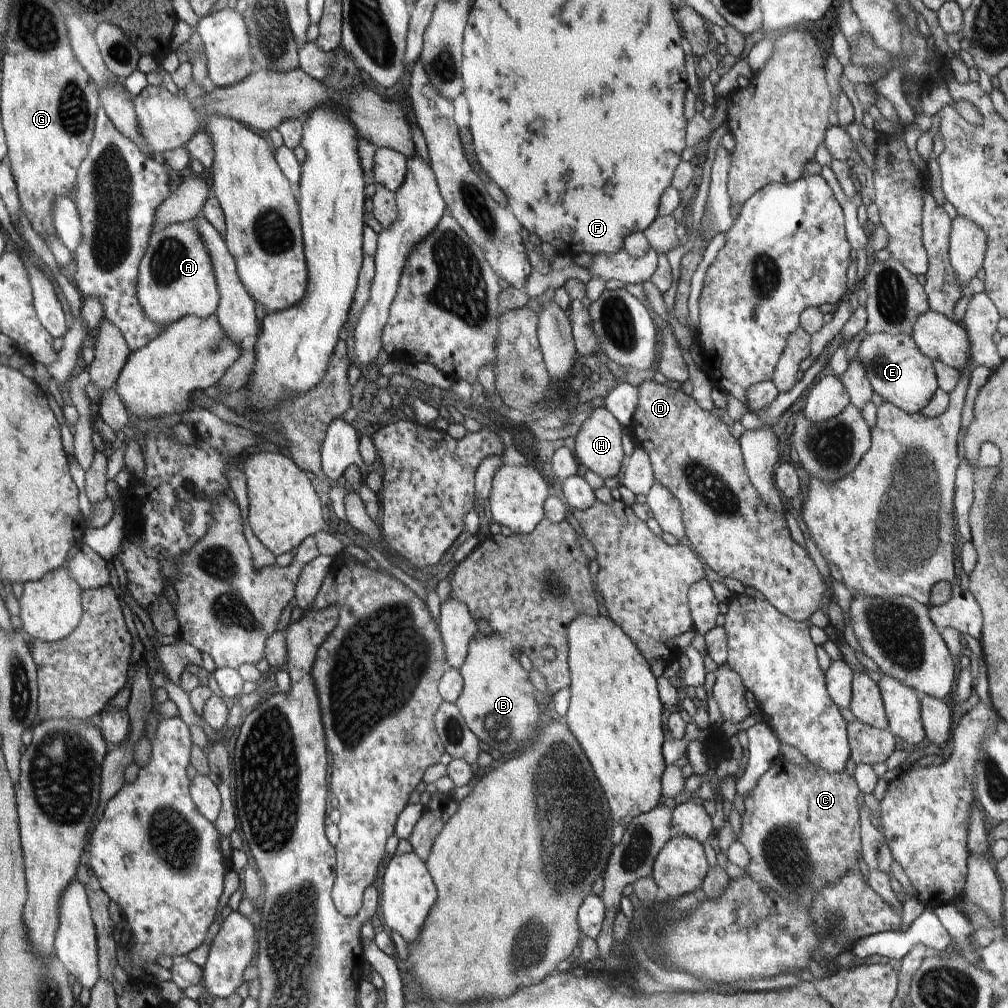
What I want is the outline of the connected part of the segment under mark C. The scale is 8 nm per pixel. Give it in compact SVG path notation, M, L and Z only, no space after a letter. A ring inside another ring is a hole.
M778 760L758 780L756 788L743 800L744 814L737 840L750 854L747 874L756 884L760 884L762 890L772 888L790 906L798 902L802 910L810 910L818 890L822 890L826 884L838 882L844 874L859 869L862 842L857 797L860 791L846 769L832 773L810 763L806 769L797 765L795 770L794 774L787 772L781 760Z

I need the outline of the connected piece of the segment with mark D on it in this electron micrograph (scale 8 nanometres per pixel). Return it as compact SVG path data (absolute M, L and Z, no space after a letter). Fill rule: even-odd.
M647 381L643 382L638 387L638 404L636 404L636 410L634 410L634 416L632 416L632 418L633 424L631 430L633 431L632 436L636 440L636 445L642 447L644 452L648 454L656 482L660 482L662 486L666 486L666 488L674 494L674 498L680 502L680 510L682 510L682 518L685 526L685 535L692 543L692 549L695 553L700 556L716 574L722 576L722 578L734 578L744 586L750 586L751 588L758 590L760 594L764 594L766 600L768 600L778 612L781 612L784 616L788 616L788 618L791 618L793 621L805 622L814 614L814 612L816 612L816 610L824 609L826 611L826 607L820 606L821 600L828 589L826 579L814 565L808 551L796 543L790 536L785 516L776 514L776 512L772 512L772 510L766 508L764 500L760 498L758 490L752 486L752 483L748 478L739 440L732 436L730 433L731 430L719 417L714 416L710 411L702 409L692 395L682 392L681 388L672 388L672 386L669 385L665 386L664 384L656 384L656 382Z

